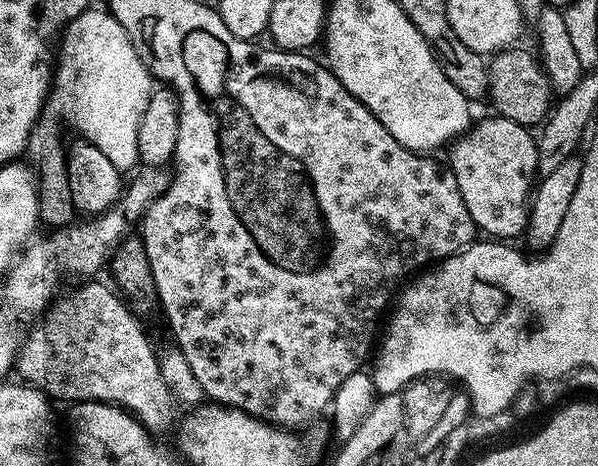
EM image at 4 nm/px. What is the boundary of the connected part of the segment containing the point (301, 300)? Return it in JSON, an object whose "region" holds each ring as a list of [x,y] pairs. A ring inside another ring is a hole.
{"region":[[[325,64],[314,69],[312,75],[316,81],[314,87],[318,89],[310,93],[308,99],[286,87],[278,87],[266,81],[260,81],[260,85],[246,85],[254,87],[250,89],[250,95],[246,93],[246,107],[252,111],[256,123],[262,127],[262,131],[264,123],[266,127],[270,123],[270,129],[274,125],[274,133],[270,133],[270,139],[262,139],[262,147],[254,145],[252,153],[242,151],[240,141],[236,141],[240,139],[238,135],[216,135],[216,129],[210,127],[204,119],[200,119],[200,127],[192,125],[188,119],[180,121],[180,133],[176,135],[176,151],[172,158],[174,169],[172,168],[170,185],[148,206],[140,222],[140,236],[148,255],[148,263],[152,267],[157,304],[162,304],[166,325],[174,336],[173,344],[182,352],[184,359],[188,359],[188,367],[192,367],[192,375],[196,375],[196,383],[200,383],[203,394],[215,405],[239,409],[256,419],[267,421],[269,425],[277,425],[279,429],[291,431],[301,430],[301,425],[309,426],[309,421],[317,413],[322,413],[325,409],[327,412],[340,383],[344,383],[348,375],[359,372],[365,366],[362,364],[365,363],[366,356],[368,361],[375,344],[374,332],[377,329],[379,332],[380,329],[378,316],[382,312],[382,316],[387,312],[392,298],[399,292],[403,282],[411,275],[433,266],[446,257],[451,257],[453,253],[462,252],[476,240],[474,220],[464,205],[460,187],[456,183],[456,175],[451,171],[449,164],[437,165],[433,161],[433,156],[414,153],[411,149],[404,148],[396,139],[392,139],[384,123],[380,123],[380,119],[376,119],[376,115],[372,115],[372,111],[368,111],[364,103],[357,101]],[[216,139],[220,141],[218,145],[230,147],[218,153],[218,149],[214,149]]]}

